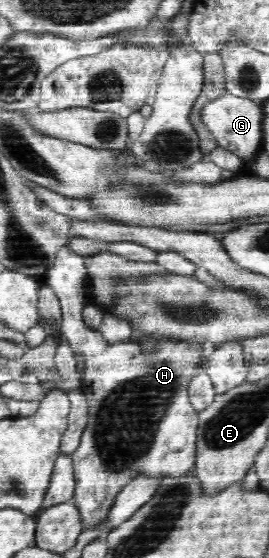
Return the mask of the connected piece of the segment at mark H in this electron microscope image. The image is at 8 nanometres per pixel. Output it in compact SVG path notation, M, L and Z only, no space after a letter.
M66 245L57 252L57 256L55 256L55 260L53 264L46 270L45 274L42 277L43 283L49 285L53 291L55 291L55 295L57 295L57 299L60 301L60 310L62 312L62 332L63 339L66 340L67 343L70 344L70 348L73 351L75 356L81 355L84 359L84 366L81 368L83 372L83 381L82 387L80 390L84 390L87 394L88 400L88 421L87 426L84 427L83 436L81 436L80 446L77 448L72 454L72 469L74 470L75 475L75 492L72 500L76 504L76 507L79 509L80 517L82 518L82 523L84 527L90 527L92 524L99 523L100 520L103 520L104 516L111 510L113 503L115 502L117 494L121 492L121 489L129 484L130 480L137 478L138 476L147 476L147 477L155 477L163 475L185 475L187 472L193 472L196 468L196 442L197 442L197 429L198 429L198 411L193 408L193 405L190 403L188 386L191 380L193 380L193 376L201 370L201 366L207 360L205 356L201 355L200 348L193 348L190 343L183 341L182 344L179 345L163 345L162 348L159 348L157 352L153 354L153 356L141 356L141 350L138 345L133 344L133 341L127 340L126 342L121 342L115 345L111 345L111 343L107 343L103 339L103 335L101 332L96 331L95 333L91 333L91 331L87 330L85 326L85 322L82 318L82 311L86 307L87 304L87 295L86 295L86 281L87 281L87 267L86 262L84 261L84 256L80 254L75 254L70 248L67 248Z

